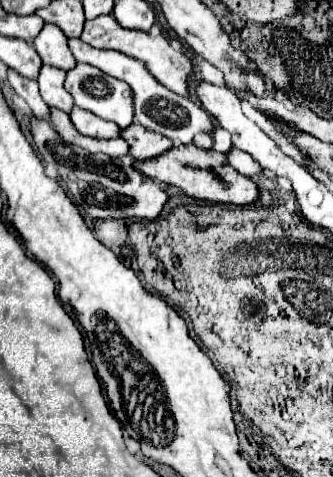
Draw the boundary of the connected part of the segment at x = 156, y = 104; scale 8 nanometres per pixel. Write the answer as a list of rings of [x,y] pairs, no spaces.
[[[80,38],[68,40],[68,44],[70,44],[70,50],[72,50],[76,62],[92,64],[92,66],[100,68],[104,74],[114,76],[118,80],[124,80],[132,88],[134,122],[142,124],[144,128],[148,128],[152,132],[158,132],[158,134],[170,138],[174,144],[190,144],[194,134],[198,134],[198,132],[212,134],[214,132],[210,116],[196,102],[192,102],[186,96],[182,98],[182,96],[170,92],[166,86],[158,84],[158,80],[154,80],[154,76],[150,76],[146,64],[142,64],[140,60],[134,60],[130,56],[122,56],[120,52],[114,52],[114,50],[96,50],[96,48],[84,44]]]

